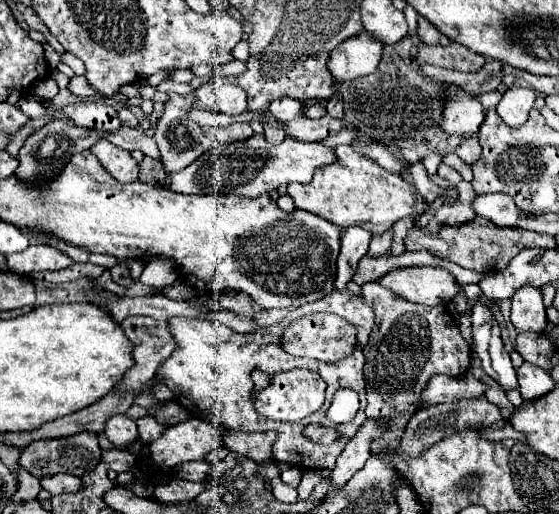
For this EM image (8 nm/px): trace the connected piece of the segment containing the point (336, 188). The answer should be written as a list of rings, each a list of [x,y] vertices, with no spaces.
[[[338,145],[336,155],[338,161],[318,167],[318,171],[314,171],[314,179],[308,185],[288,185],[288,193],[292,195],[298,209],[320,215],[340,229],[358,225],[372,235],[386,233],[402,217],[428,211],[428,205],[418,195],[416,187],[406,183],[400,175],[388,173],[378,163],[362,157],[350,145]]]

